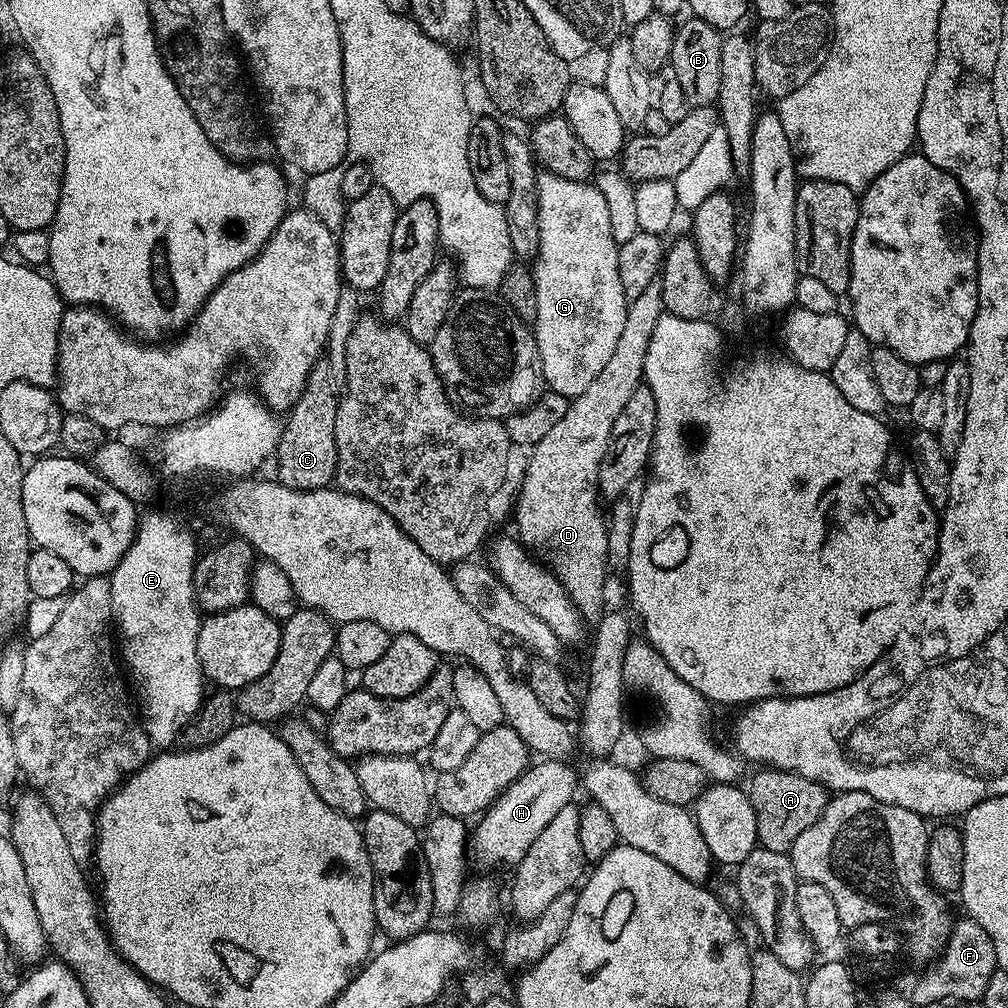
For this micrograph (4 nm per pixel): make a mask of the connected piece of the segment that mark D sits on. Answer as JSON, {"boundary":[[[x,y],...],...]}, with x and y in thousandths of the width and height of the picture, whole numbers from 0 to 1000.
{"boundary":[[[654,281],[641,284],[641,288],[637,288],[637,292],[633,296],[627,298],[623,304],[623,311],[621,312],[621,323],[617,323],[617,332],[613,334],[613,343],[609,343],[609,351],[601,359],[601,364],[598,365],[597,371],[593,371],[593,375],[589,375],[589,379],[585,379],[585,383],[581,383],[581,387],[577,387],[577,391],[566,394],[563,406],[562,407],[562,415],[557,415],[555,419],[538,434],[538,438],[527,441],[524,452],[524,461],[520,464],[520,477],[516,480],[516,493],[512,496],[512,526],[511,531],[514,533],[516,539],[520,544],[529,546],[533,544],[536,548],[541,548],[544,551],[542,556],[543,563],[546,564],[549,571],[556,575],[556,579],[563,587],[563,591],[567,594],[567,599],[580,616],[591,617],[596,614],[597,608],[595,606],[599,603],[599,574],[602,573],[603,567],[605,568],[605,561],[603,559],[603,516],[601,515],[601,508],[595,505],[595,500],[591,497],[593,495],[593,482],[594,482],[594,460],[601,450],[602,439],[605,438],[605,429],[608,426],[609,419],[612,418],[613,411],[616,410],[617,405],[625,396],[625,391],[629,390],[631,384],[637,381],[639,376],[639,364],[641,363],[641,347],[645,344],[645,335],[649,333],[649,323],[653,323],[653,315],[660,313],[659,301],[657,300],[657,285]]]}

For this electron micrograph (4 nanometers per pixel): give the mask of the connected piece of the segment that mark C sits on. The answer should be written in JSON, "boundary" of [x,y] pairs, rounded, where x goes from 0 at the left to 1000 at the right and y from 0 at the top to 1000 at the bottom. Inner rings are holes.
{"boundary":[[[318,355],[308,367],[304,383],[296,399],[285,410],[278,427],[278,438],[272,453],[273,471],[278,479],[297,488],[311,488],[316,484],[324,484],[332,477],[335,462],[334,411],[335,380],[331,377],[328,359],[324,355]]]}

